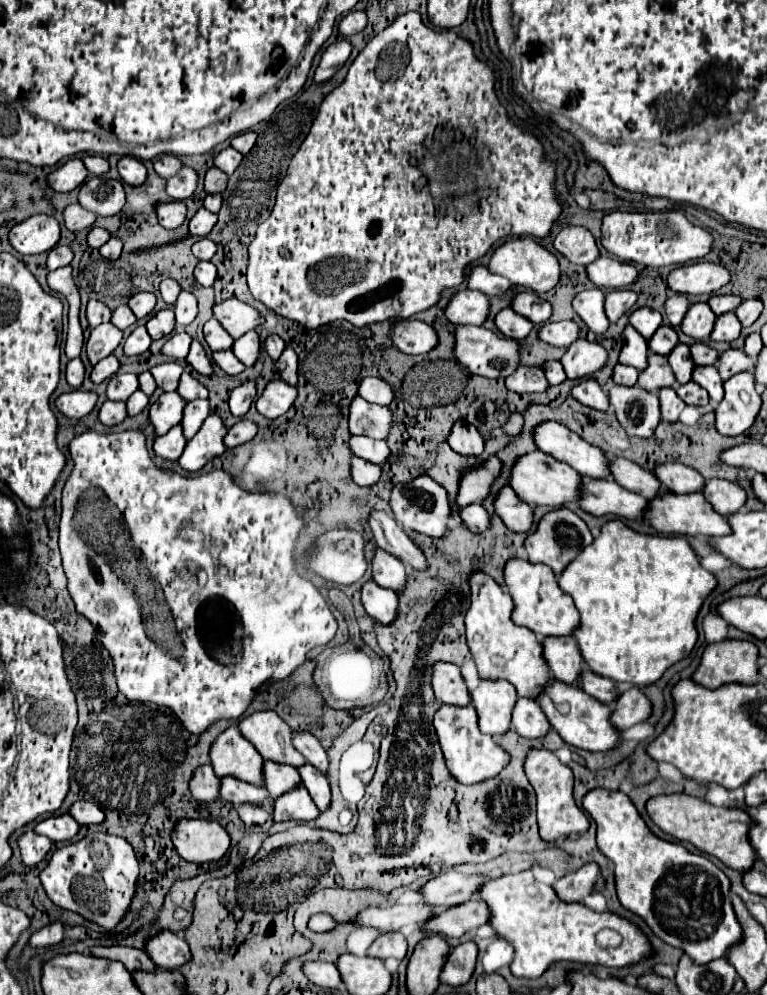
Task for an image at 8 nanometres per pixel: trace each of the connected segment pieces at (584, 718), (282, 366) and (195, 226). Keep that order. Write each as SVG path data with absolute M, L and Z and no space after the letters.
M551 678L551 684L547 684L547 692L543 692L543 696L539 696L537 702L543 708L553 730L557 730L557 734L567 744L583 748L583 750L591 750L591 752L603 752L617 746L619 732L609 722L609 714L613 708L585 694L579 686L563 684L561 680Z
M287 346L281 354L281 358L275 362L275 368L281 376L281 380L285 380L287 384L297 384L297 354L291 346Z
M199 208L195 212L195 216L189 220L189 234L207 236L211 232L211 228L215 226L215 222L217 222L217 214L211 214L205 208Z

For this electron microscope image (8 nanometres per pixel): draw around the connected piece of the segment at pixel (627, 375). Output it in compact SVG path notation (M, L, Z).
M615 364L613 368L613 382L615 384L623 384L623 386L633 386L637 382L637 376L639 376L639 370L631 368L631 366L623 366L623 364Z

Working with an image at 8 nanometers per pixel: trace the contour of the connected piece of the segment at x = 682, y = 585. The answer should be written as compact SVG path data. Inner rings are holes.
M619 518L605 522L601 534L559 576L559 586L573 596L581 616L575 640L589 670L613 682L629 682L633 686L657 682L671 664L691 652L697 642L695 616L715 584L715 576L699 566L695 552L683 536L641 534Z

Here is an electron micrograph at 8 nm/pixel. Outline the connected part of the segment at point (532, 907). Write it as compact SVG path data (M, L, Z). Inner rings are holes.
M531 870L509 872L491 878L473 898L479 898L487 904L491 912L489 926L495 930L497 936L501 936L513 946L515 958L509 968L513 976L519 978L539 978L547 970L547 966L557 960L621 968L635 964L651 954L647 936L635 924L613 912L593 912L577 902L575 904L561 902L559 898L555 898L551 886L541 884L533 878ZM603 928L613 928L623 936L619 948L597 946L595 934Z

